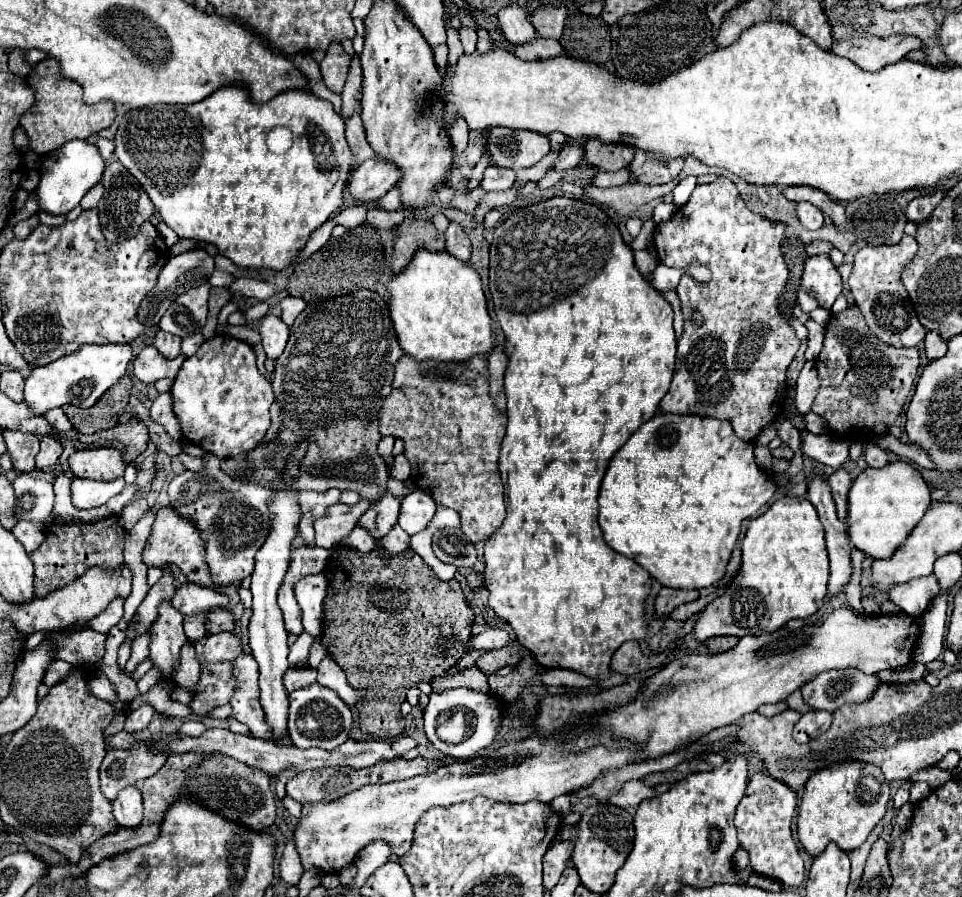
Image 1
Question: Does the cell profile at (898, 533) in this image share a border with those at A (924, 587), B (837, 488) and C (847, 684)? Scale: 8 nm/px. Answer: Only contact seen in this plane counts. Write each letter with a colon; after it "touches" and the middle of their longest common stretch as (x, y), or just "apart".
A: apart
B: touches (847, 501)
C: apart

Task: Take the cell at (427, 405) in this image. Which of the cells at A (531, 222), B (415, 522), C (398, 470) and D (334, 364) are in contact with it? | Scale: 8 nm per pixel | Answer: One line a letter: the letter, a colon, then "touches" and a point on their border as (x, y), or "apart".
A: touches (500, 476)
B: touches (429, 494)
C: touches (410, 464)
D: touches (386, 396)

